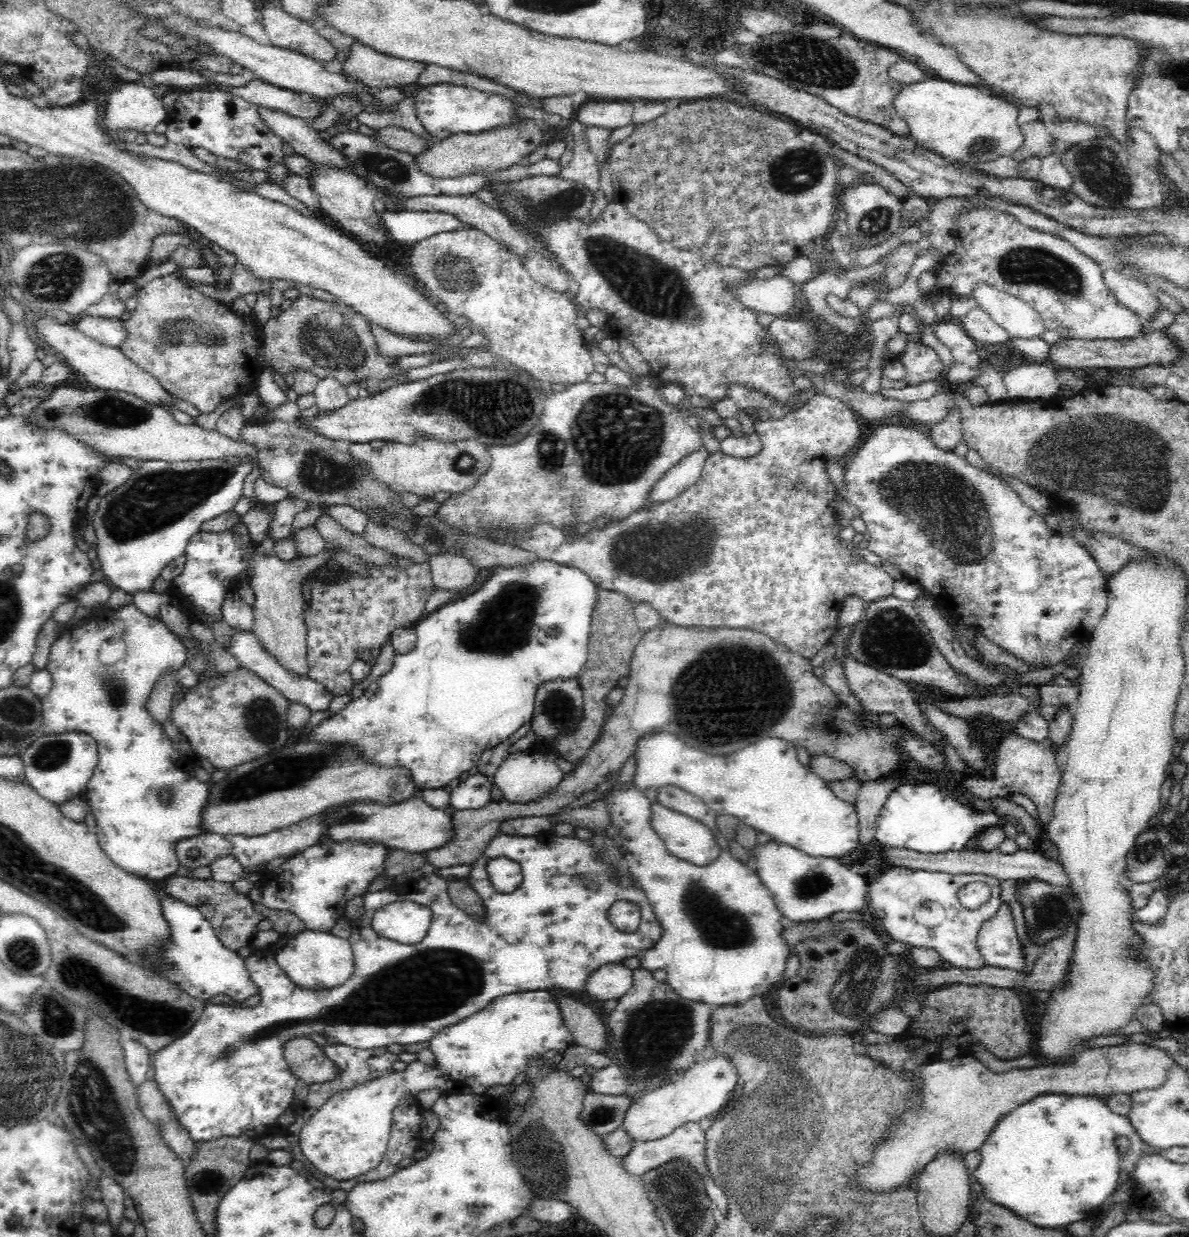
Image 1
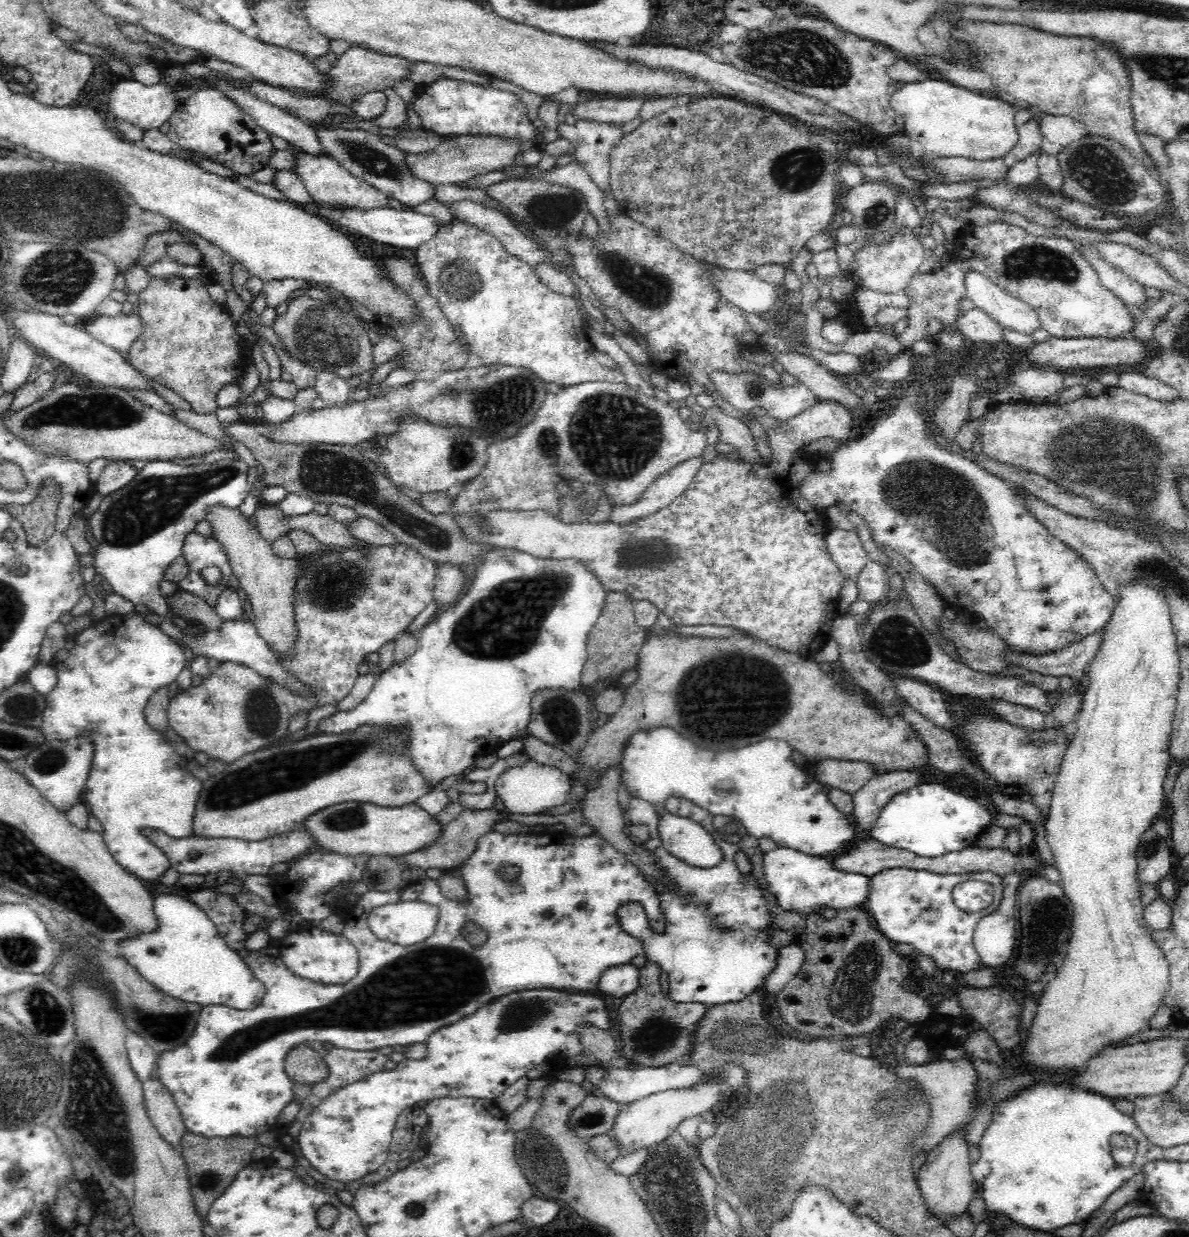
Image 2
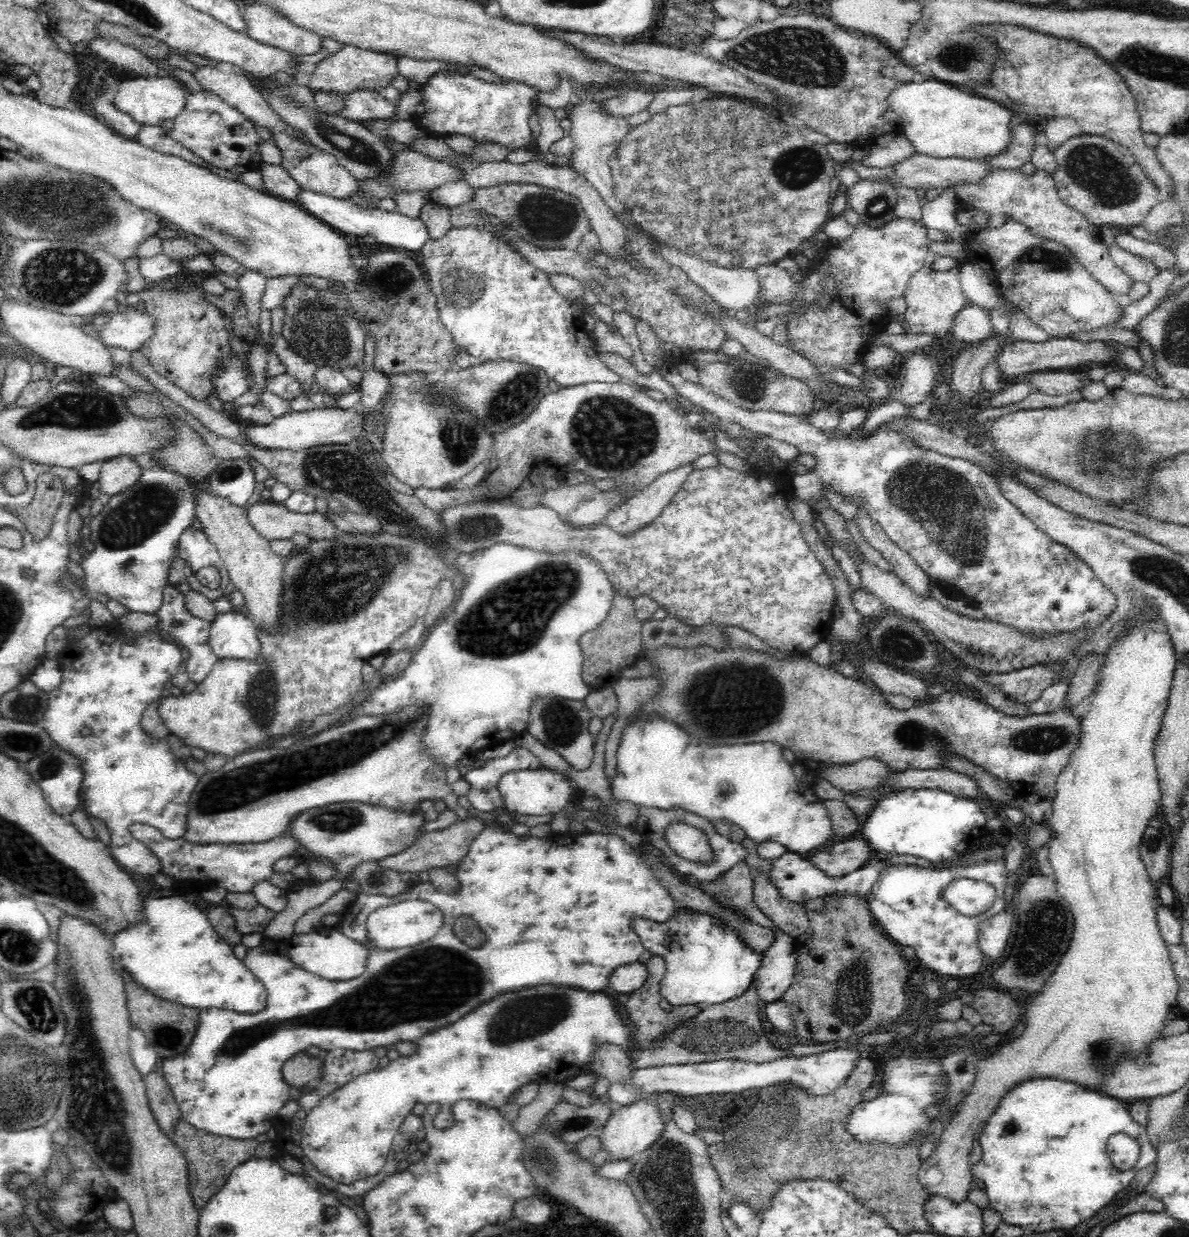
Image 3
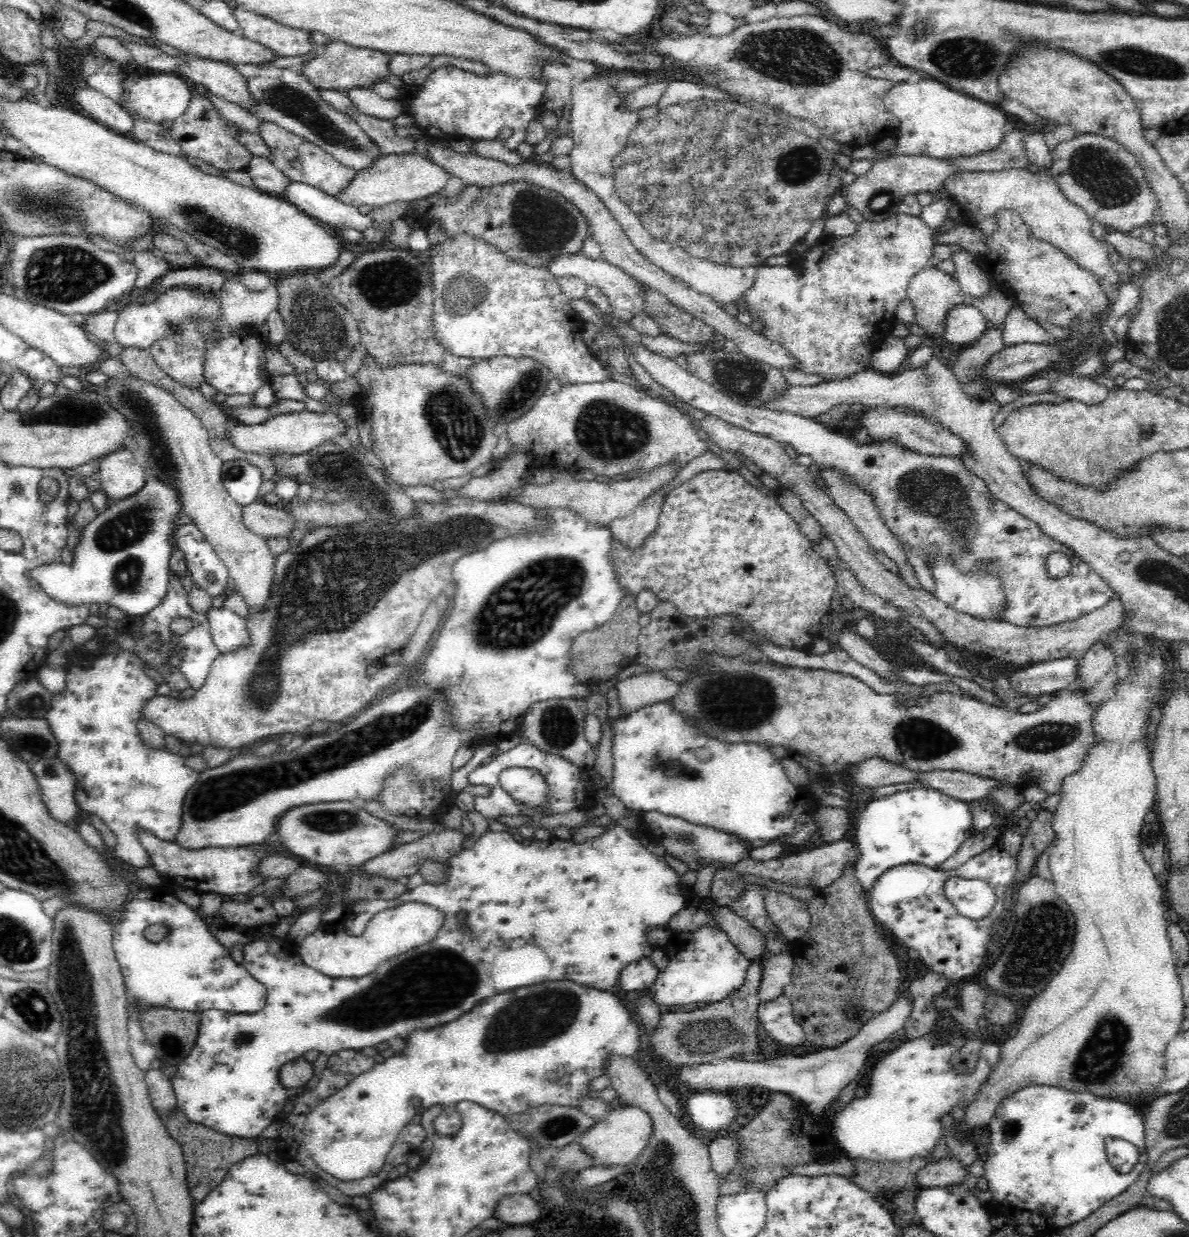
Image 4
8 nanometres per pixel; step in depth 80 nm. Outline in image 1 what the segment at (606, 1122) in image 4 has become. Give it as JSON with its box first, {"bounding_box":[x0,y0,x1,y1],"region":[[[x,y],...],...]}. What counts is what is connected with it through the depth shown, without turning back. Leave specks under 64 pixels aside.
{"bounding_box":[621,1055,739,1150],"region":[[[720,1055],[706,1060],[704,1064],[692,1065],[677,1082],[669,1083],[658,1090],[644,1092],[638,1100],[632,1102],[621,1125],[630,1137],[630,1150],[636,1143],[668,1136],[686,1122],[699,1122],[704,1116],[710,1116],[726,1104],[728,1092],[738,1082],[739,1078],[730,1066],[730,1059],[726,1055]]]}

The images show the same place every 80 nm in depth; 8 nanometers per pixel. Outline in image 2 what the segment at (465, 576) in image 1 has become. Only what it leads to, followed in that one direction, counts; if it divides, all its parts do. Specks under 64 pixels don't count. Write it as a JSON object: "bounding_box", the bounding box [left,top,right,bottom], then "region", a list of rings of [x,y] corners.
{"bounding_box":[432,565,464,611],"region":[[[438,565],[432,598],[438,611],[442,610],[444,606],[453,604],[453,601],[458,598],[462,586],[464,586],[464,572],[460,571],[460,567]]]}

